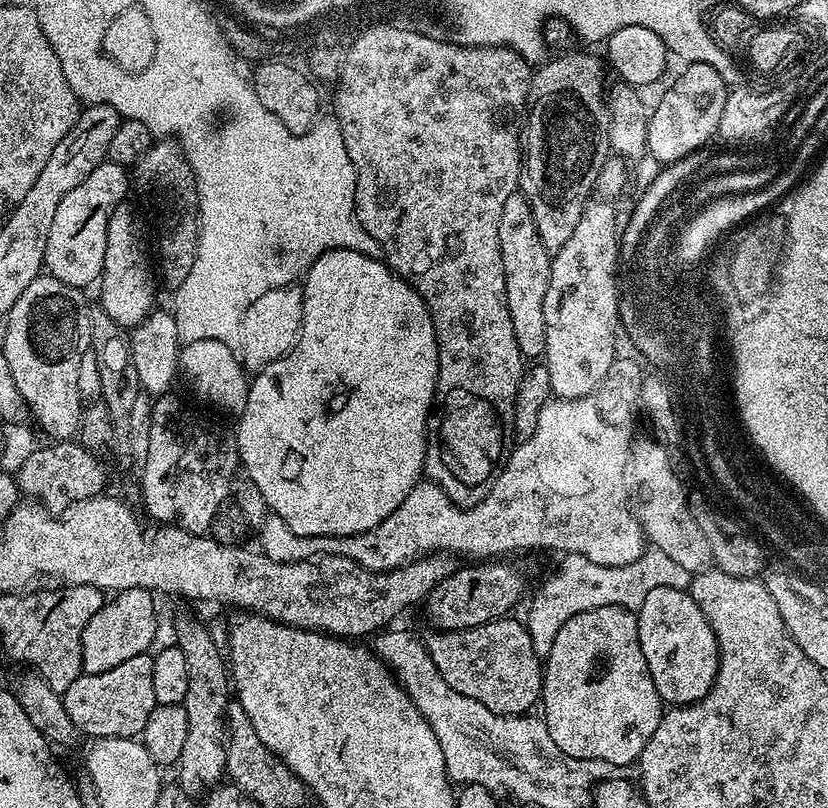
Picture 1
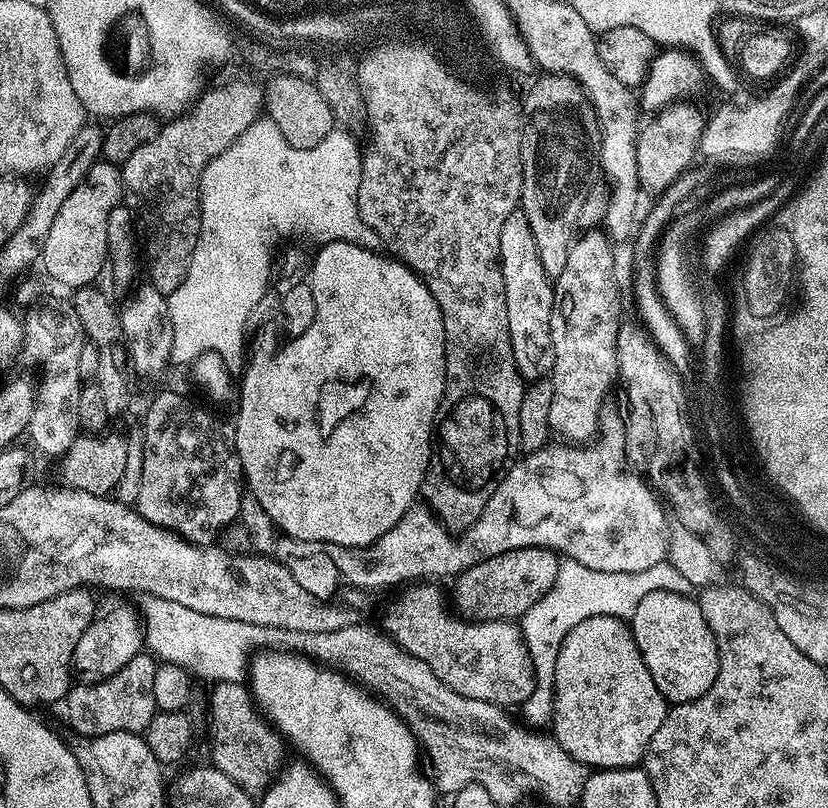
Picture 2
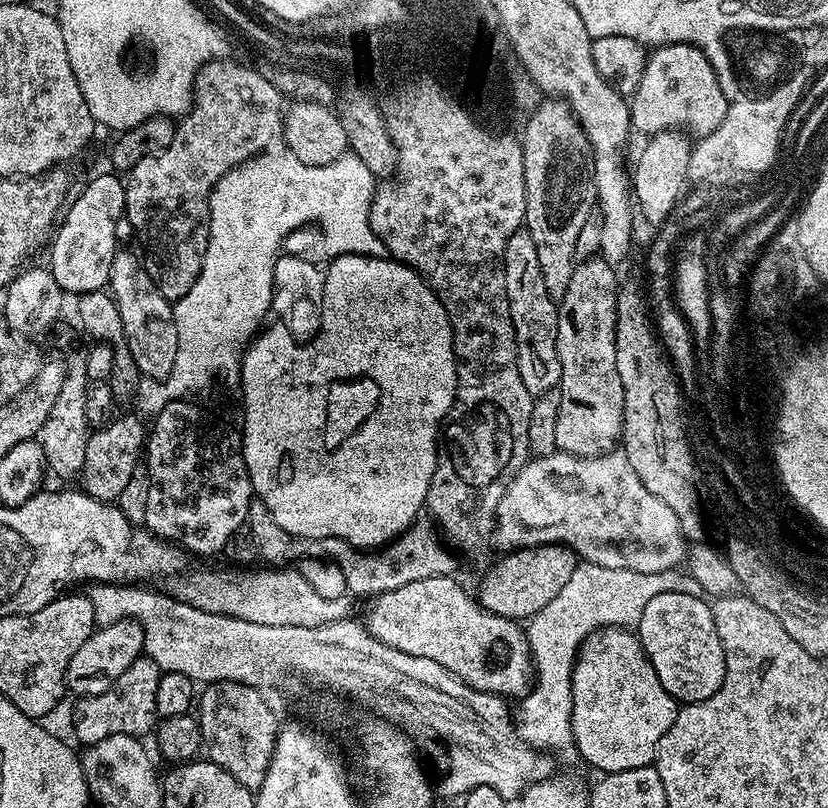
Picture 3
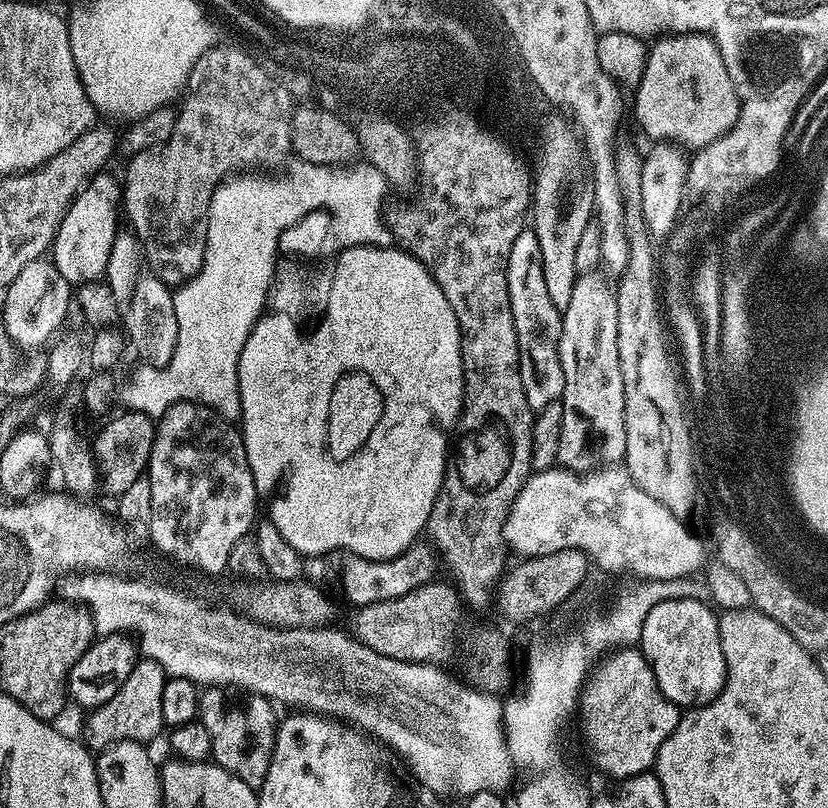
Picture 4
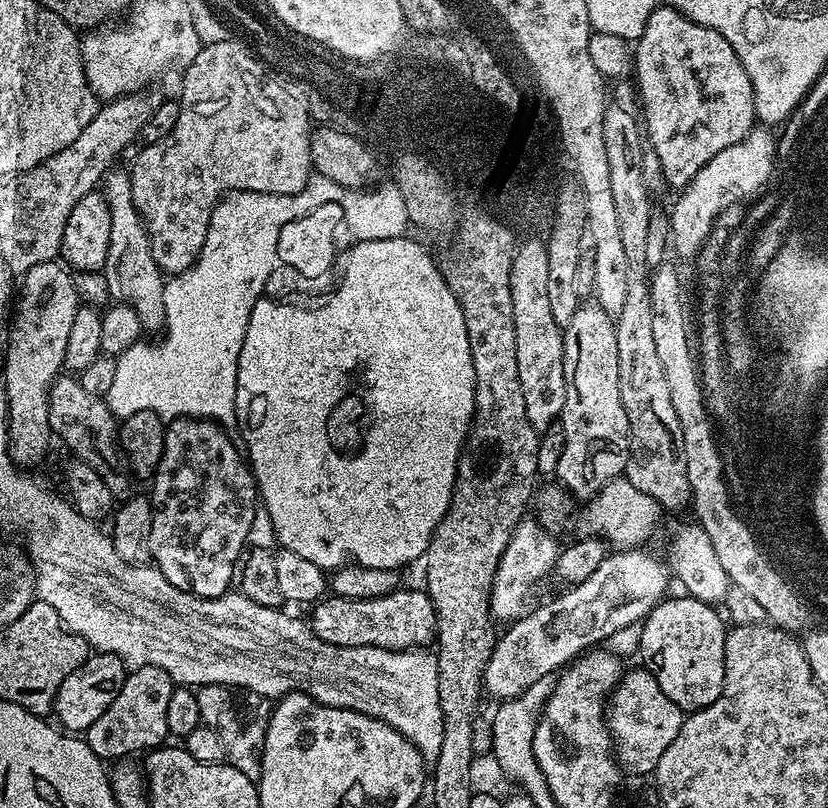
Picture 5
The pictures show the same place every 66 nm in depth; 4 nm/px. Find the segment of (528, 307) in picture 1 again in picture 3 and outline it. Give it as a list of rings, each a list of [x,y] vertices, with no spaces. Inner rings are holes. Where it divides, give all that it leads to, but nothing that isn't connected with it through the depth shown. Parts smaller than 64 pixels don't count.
[[[521,226],[506,242],[504,277],[516,335],[518,374],[522,374],[522,382],[526,390],[535,398],[559,389],[562,362],[558,358],[558,342],[556,341],[558,304],[546,292],[546,282],[542,280],[542,266],[538,266],[538,250],[534,246],[534,238],[530,238],[527,227]]]

